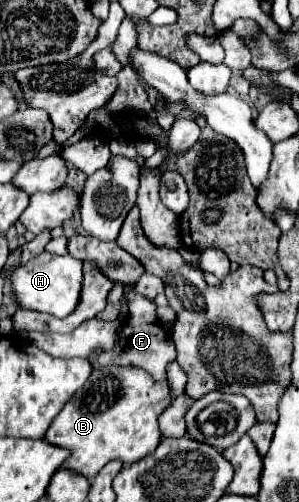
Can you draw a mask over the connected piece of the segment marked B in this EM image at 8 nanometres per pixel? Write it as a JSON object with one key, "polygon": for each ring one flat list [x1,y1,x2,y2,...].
{"polygon":[[111,364,93,368,85,386,79,388,71,402,57,414,45,440,71,450,71,458,63,468,93,480,109,460,121,460,129,466,151,454,163,438,157,420,171,402,173,394,169,382,155,382,151,374,137,366]]}

